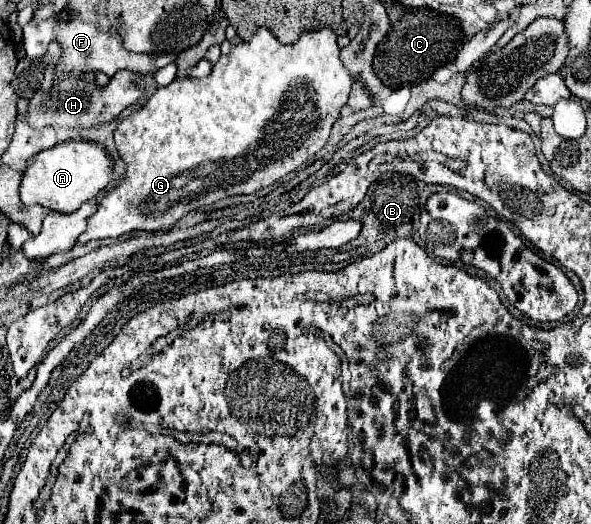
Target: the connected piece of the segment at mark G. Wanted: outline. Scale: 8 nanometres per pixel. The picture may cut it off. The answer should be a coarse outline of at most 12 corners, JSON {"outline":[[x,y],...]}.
{"outline":[[257,29],[119,121],[77,243],[165,231],[327,143],[331,29]]}

